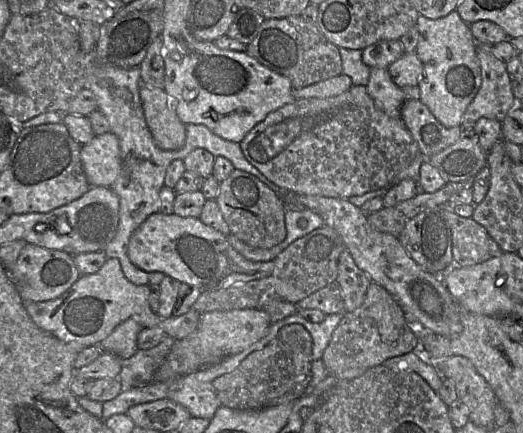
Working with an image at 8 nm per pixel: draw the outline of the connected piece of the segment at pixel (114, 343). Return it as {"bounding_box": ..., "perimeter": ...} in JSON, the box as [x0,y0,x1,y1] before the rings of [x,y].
{"bounding_box":[99,318,143,359],"perimeter":[[[133,318],[120,323],[104,340],[99,343],[102,352],[113,353],[120,359],[132,357],[139,349],[137,337],[143,329]]]}

